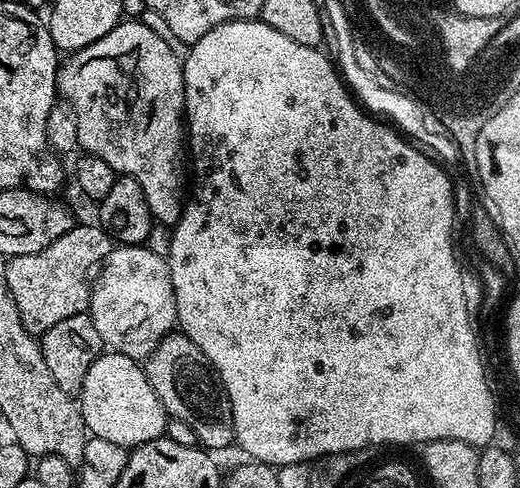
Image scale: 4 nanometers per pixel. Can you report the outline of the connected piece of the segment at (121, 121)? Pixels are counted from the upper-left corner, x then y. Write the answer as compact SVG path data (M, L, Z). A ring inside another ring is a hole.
M124 19L118 25L113 27L113 31L109 31L109 35L101 35L101 39L97 39L97 43L89 43L89 47L74 50L70 54L71 57L62 62L59 67L59 74L55 80L55 87L58 96L64 102L70 104L71 110L77 117L77 139L79 140L78 148L83 153L92 153L101 159L105 159L105 163L109 163L109 167L115 169L116 174L124 177L132 177L137 179L137 183L141 183L141 191L145 191L145 203L149 203L149 211L152 218L156 222L159 221L167 227L174 227L179 222L180 215L183 214L185 208L184 198L179 198L179 148L185 145L185 106L183 103L183 61L169 49L168 43L161 39L161 35L156 31L151 31L149 27L142 24L139 19Z

